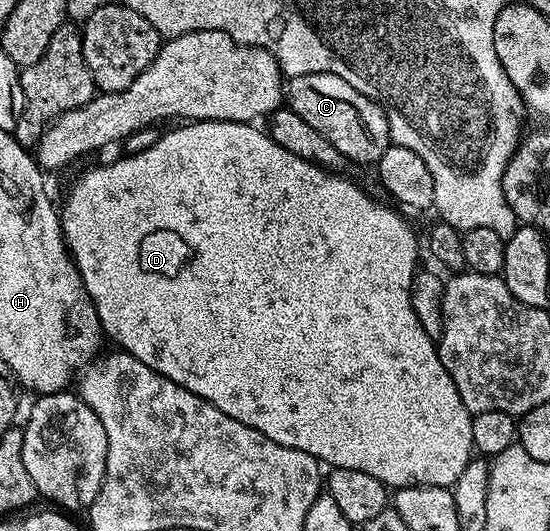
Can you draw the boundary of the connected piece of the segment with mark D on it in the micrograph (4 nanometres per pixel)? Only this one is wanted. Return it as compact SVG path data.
M190 121L179 125L182 125L179 129L168 131L166 129L161 134L159 141L153 143L148 150L140 151L138 154L122 155L119 161L114 161L111 165L98 165L95 169L80 174L75 179L74 186L67 191L66 202L60 205L62 234L66 240L66 247L70 250L71 257L74 258L74 266L78 268L88 295L94 301L105 336L109 340L111 337L118 344L115 346L121 352L131 353L136 359L140 359L140 363L152 367L152 371L172 379L172 383L200 395L200 399L208 399L208 403L212 403L212 407L220 407L220 411L224 411L224 415L232 415L232 419L240 419L240 423L268 435L268 439L272 439L272 443L280 443L284 447L292 447L296 451L310 453L320 463L326 464L327 461L327 466L335 469L364 471L364 475L372 475L372 479L380 479L380 483L394 489L403 489L406 485L453 487L475 452L472 443L472 414L468 411L468 407L464 407L464 399L460 399L460 391L456 391L456 383L452 383L452 375L448 375L448 371L444 371L444 363L440 363L435 338L430 337L428 331L424 331L424 327L420 327L420 319L416 319L416 311L412 311L410 284L414 282L415 272L419 268L419 234L418 237L414 234L413 227L401 217L403 214L393 204L369 197L356 182L342 177L346 175L341 172L322 169L308 159L300 159L300 155L292 155L292 151L284 151L284 147L280 147L280 143L273 141L269 132L262 130L261 133L257 129L259 127L257 124L244 121Z

